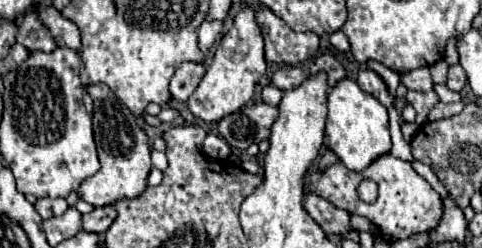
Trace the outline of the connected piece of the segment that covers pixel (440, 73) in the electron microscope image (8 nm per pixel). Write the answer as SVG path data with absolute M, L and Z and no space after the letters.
M441 59L441 61L437 61L435 65L431 65L431 67L429 67L435 83L447 83L447 67L449 67L449 65L447 65L443 59Z

